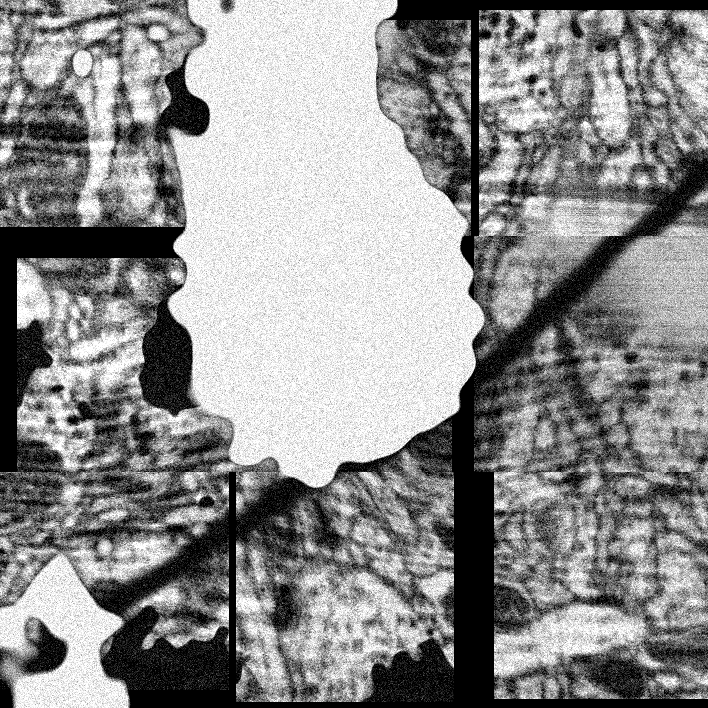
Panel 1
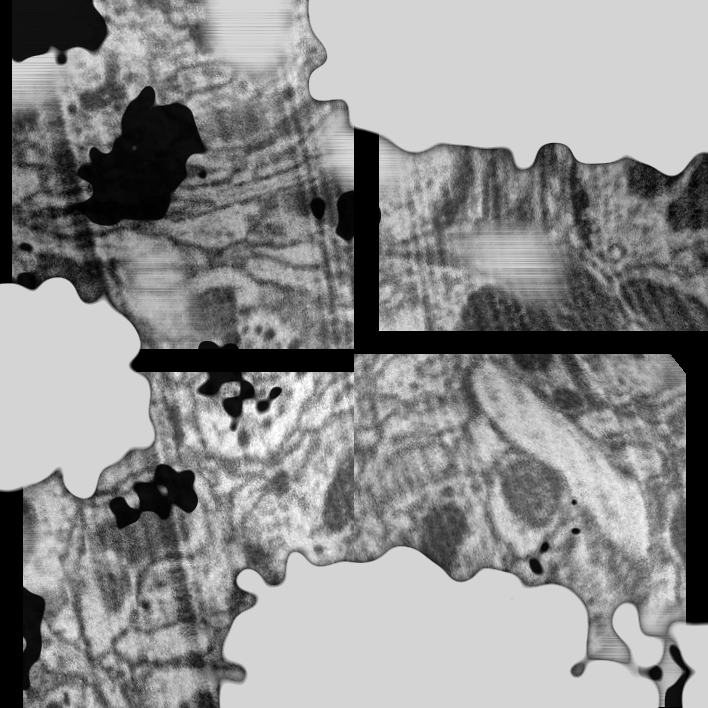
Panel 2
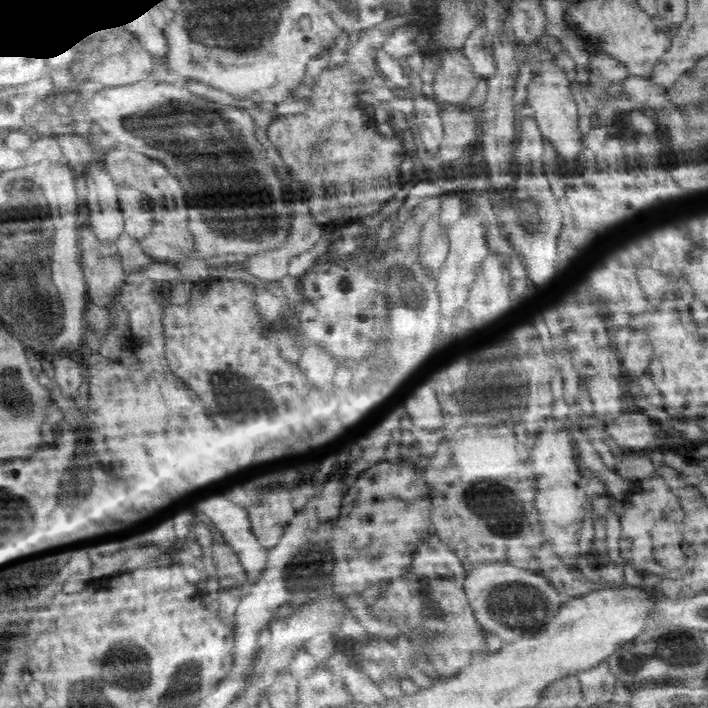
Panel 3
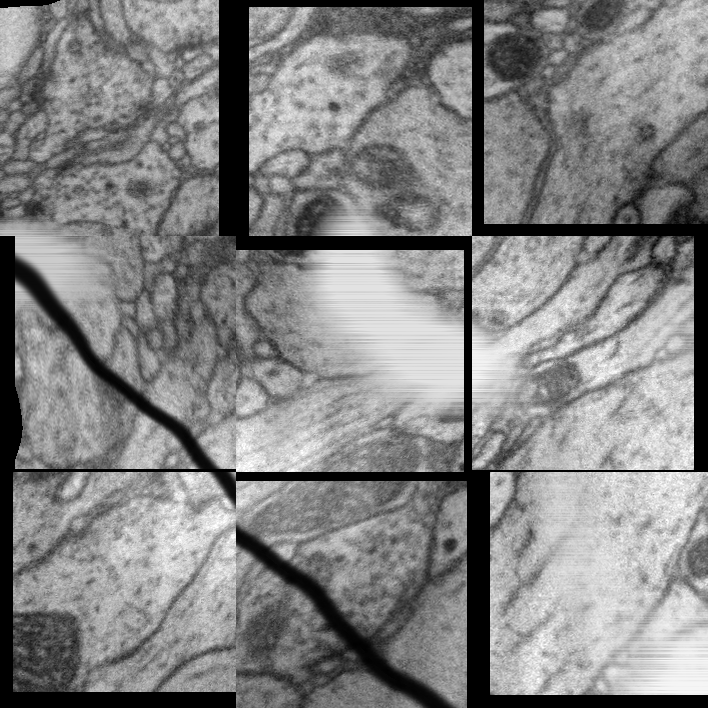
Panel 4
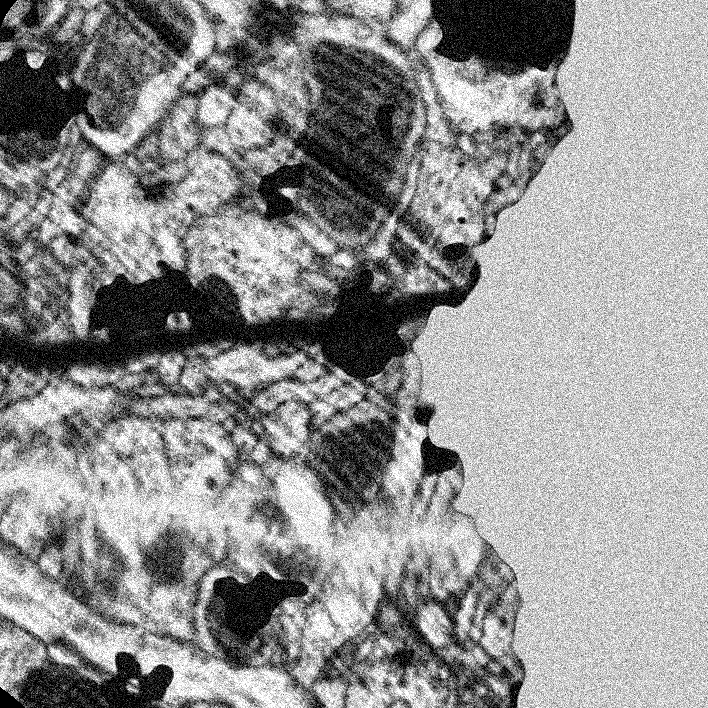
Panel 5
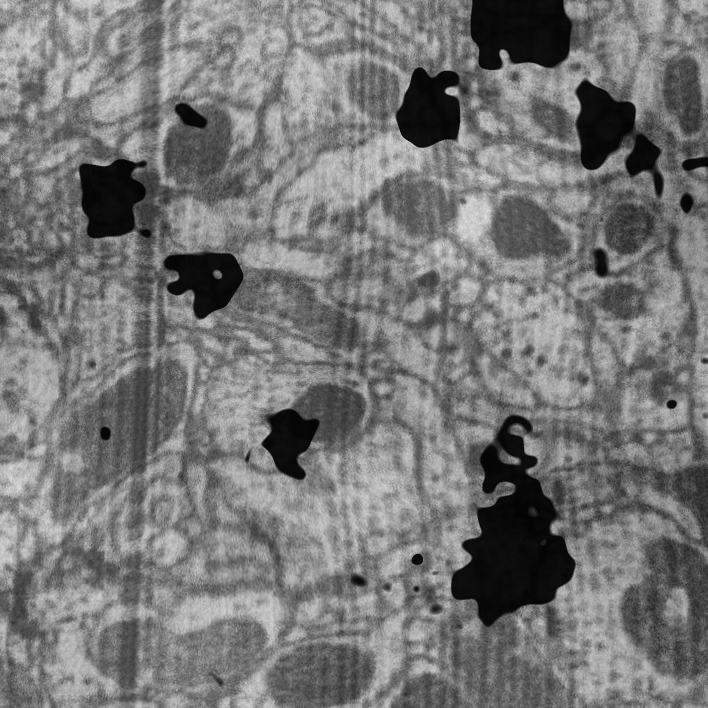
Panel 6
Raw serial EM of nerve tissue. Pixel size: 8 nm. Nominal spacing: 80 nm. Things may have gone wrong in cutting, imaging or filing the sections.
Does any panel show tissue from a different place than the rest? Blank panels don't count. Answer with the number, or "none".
4

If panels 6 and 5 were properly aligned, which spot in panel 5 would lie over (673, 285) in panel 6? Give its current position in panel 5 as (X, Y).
(145, 615)

